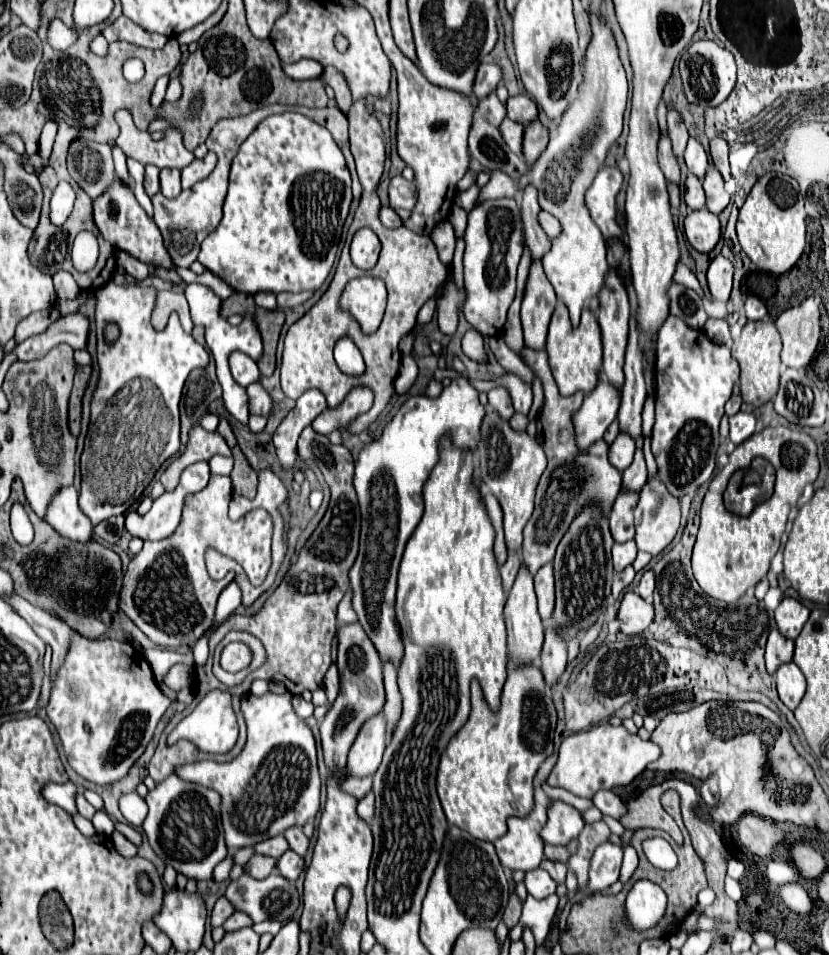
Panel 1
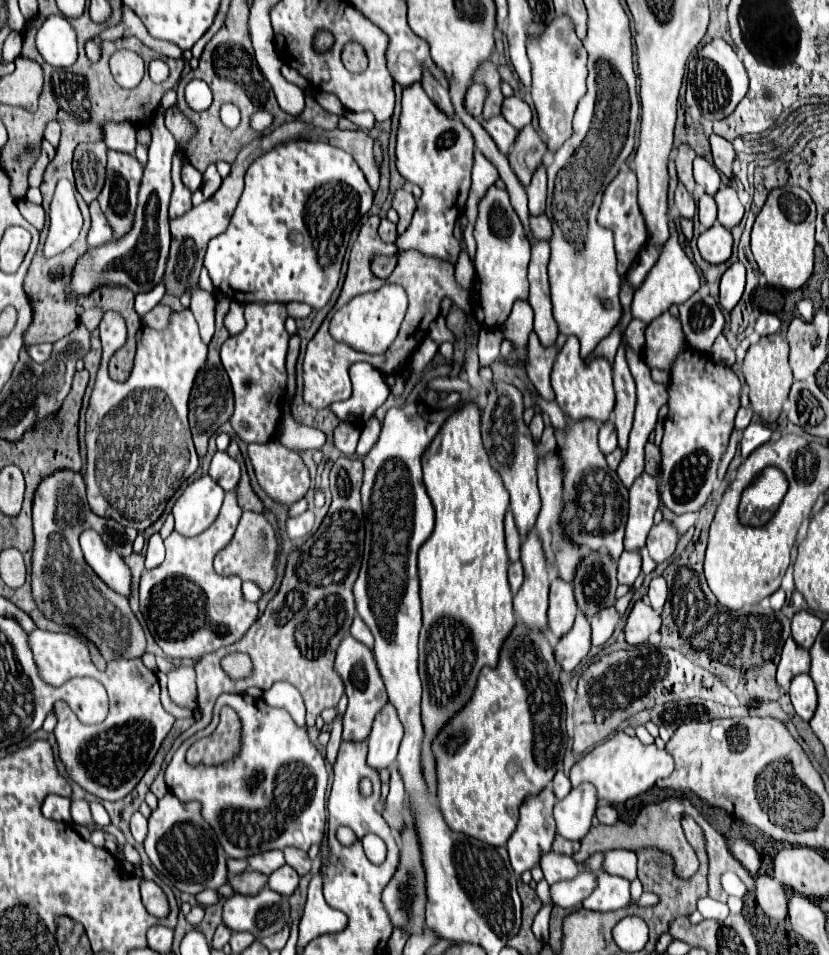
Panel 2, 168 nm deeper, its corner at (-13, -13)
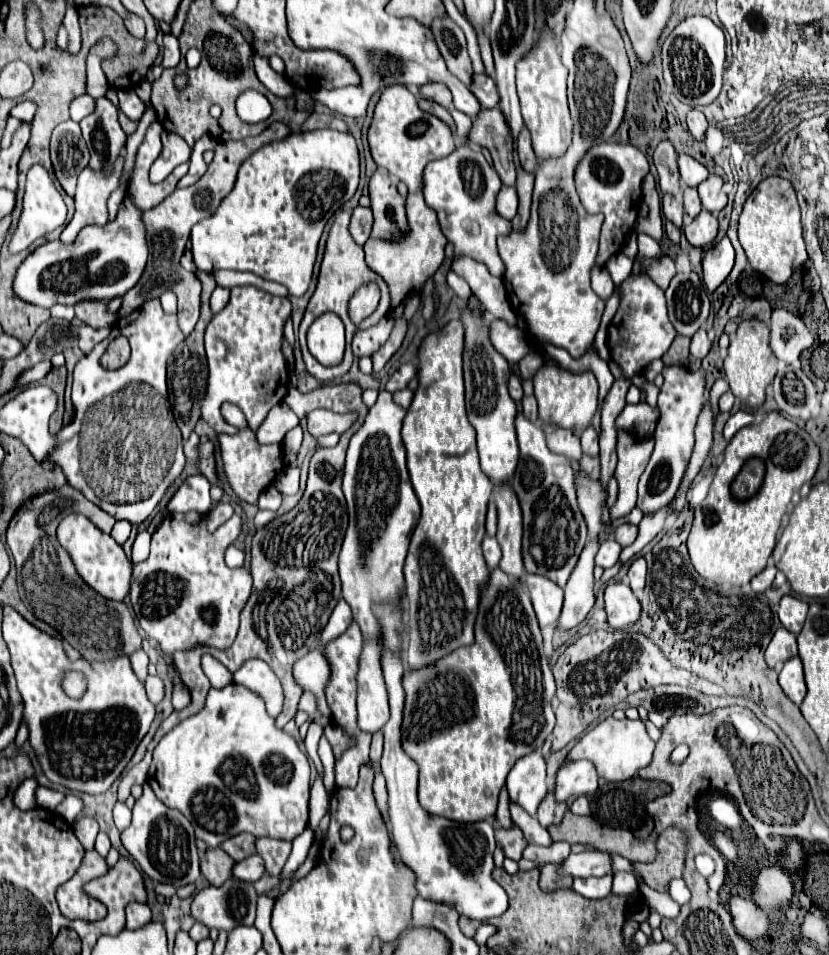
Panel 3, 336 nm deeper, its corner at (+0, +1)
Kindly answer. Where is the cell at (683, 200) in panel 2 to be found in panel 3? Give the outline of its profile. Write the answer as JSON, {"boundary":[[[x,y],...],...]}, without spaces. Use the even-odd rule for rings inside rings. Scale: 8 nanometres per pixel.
{"boundary":[[[664,194],[662,196],[662,212],[666,216],[666,220],[672,220],[678,228],[682,228],[682,220],[684,220],[684,208],[680,204],[678,198]]]}

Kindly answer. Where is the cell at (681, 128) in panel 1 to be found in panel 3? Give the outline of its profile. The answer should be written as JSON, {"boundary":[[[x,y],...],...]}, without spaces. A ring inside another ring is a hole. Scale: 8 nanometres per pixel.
{"boundary":[[[662,140],[654,150],[654,164],[658,170],[658,184],[662,192],[680,196],[680,174],[678,174],[678,154],[670,140]]]}

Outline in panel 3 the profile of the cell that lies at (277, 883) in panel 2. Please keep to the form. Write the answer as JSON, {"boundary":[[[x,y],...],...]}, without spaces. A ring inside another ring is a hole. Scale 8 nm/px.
{"boundary":[[[254,854],[252,858],[246,858],[242,862],[238,862],[234,866],[234,876],[240,880],[248,880],[248,882],[256,882],[264,876],[264,862],[258,854]]]}

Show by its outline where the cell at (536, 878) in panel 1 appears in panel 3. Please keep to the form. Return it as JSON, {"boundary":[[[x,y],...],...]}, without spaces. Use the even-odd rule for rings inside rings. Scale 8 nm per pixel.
{"boundary":[[[580,852],[580,854],[570,854],[558,866],[558,874],[560,876],[572,876],[572,878],[588,878],[588,876],[612,874],[610,856],[606,852]]]}

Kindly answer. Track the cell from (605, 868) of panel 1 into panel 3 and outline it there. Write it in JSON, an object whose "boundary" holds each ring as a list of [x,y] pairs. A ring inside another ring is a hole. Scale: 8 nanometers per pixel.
{"boundary":[[[612,874],[600,878],[574,878],[574,890],[590,900],[604,898],[612,892]]]}

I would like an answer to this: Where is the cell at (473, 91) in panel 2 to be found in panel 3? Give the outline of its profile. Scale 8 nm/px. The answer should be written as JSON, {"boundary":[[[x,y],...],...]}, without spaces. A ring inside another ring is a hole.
{"boundary":[[[426,84],[420,88],[420,96],[434,100],[438,104],[442,104],[444,108],[452,108],[452,92],[448,90],[446,84]]]}

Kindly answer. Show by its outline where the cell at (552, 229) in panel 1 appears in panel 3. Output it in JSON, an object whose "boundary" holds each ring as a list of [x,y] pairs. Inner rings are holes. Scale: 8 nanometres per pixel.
{"boundary":[[[502,186],[500,194],[498,194],[498,200],[496,200],[496,212],[506,220],[512,220],[516,216],[516,212],[518,212],[518,194],[516,194],[514,186]]]}

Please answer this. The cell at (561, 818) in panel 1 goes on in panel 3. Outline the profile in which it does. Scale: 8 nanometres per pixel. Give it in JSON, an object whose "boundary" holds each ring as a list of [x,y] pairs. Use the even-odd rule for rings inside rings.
{"boundary":[[[586,760],[564,764],[556,772],[556,780],[554,780],[556,802],[570,802],[578,796],[594,794],[596,788],[598,788],[596,770]]]}

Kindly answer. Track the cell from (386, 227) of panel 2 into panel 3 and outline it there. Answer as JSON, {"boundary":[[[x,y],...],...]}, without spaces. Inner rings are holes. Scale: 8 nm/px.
{"boundary":[[[364,206],[354,208],[352,222],[350,222],[350,234],[354,234],[354,240],[358,244],[366,244],[366,240],[370,238],[370,232],[372,232],[372,224],[374,224],[374,218],[372,218],[370,208],[364,208]]]}

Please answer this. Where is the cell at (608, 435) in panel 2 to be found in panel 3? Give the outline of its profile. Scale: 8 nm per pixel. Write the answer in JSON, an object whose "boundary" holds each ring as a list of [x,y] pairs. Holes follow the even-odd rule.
{"boundary":[[[588,426],[582,432],[582,450],[584,454],[598,454],[598,432],[594,430],[594,426]]]}

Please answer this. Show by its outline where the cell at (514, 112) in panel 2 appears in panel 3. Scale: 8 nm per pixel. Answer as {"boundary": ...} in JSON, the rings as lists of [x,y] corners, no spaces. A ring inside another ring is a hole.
{"boundary":[[[474,74],[474,82],[472,82],[470,90],[474,92],[474,96],[478,98],[478,102],[484,108],[496,108],[500,104],[500,94],[496,88],[496,82],[494,82],[494,78],[490,78],[486,74]]]}

